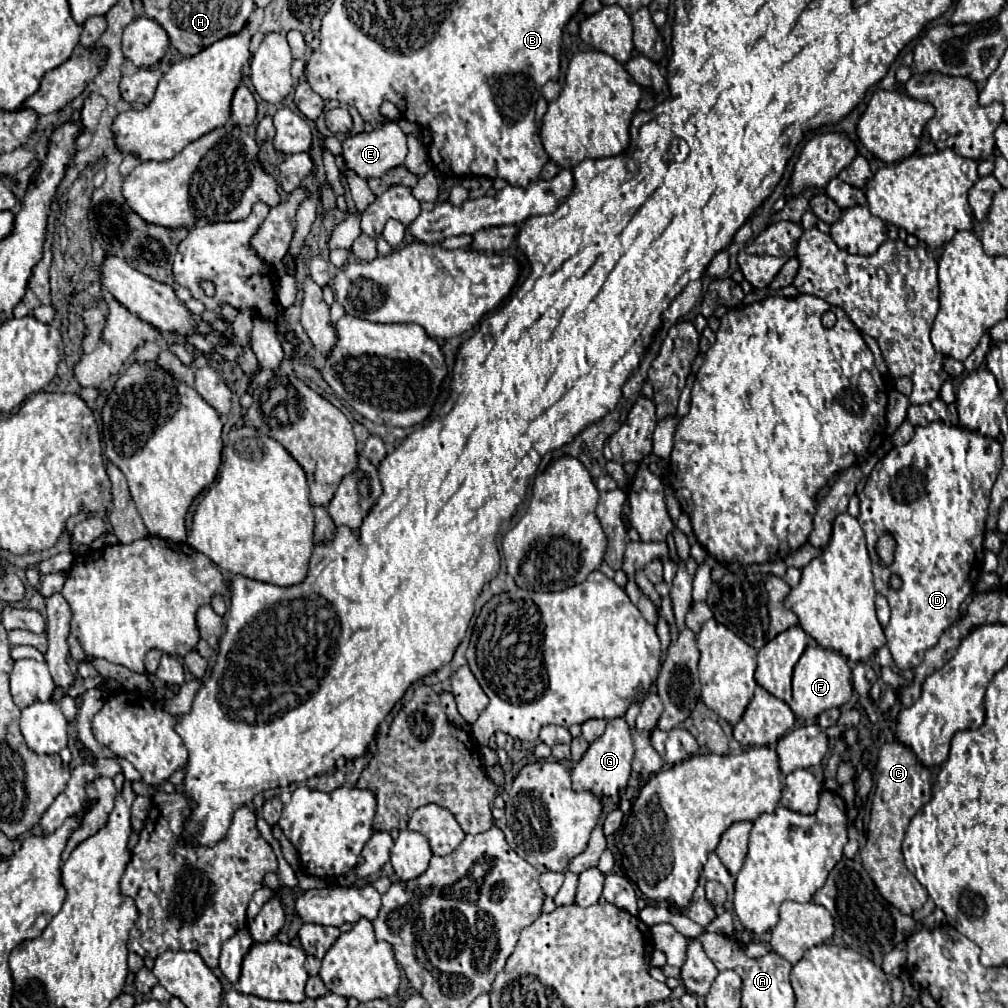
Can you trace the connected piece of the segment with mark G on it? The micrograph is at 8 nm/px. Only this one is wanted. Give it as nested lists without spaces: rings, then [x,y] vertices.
[[[624,718],[608,720],[606,732],[594,744],[590,744],[582,760],[572,768],[572,790],[592,792],[598,798],[622,794],[630,780],[632,758],[634,758],[634,746],[632,746],[628,724],[624,722]]]

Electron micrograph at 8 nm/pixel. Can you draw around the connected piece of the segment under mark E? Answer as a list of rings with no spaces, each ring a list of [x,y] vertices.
[[[388,122],[378,130],[372,130],[370,134],[362,132],[356,136],[350,136],[342,142],[342,162],[348,170],[354,170],[360,178],[370,180],[370,178],[380,178],[392,168],[404,166],[406,158],[406,134],[398,128],[398,124]]]

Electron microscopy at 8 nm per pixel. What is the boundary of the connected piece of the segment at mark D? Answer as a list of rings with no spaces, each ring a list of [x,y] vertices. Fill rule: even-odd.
[[[930,422],[928,426],[918,426],[916,428],[916,434],[912,436],[912,440],[904,446],[894,446],[872,470],[868,482],[866,482],[866,488],[862,490],[860,494],[860,502],[862,502],[862,508],[860,508],[860,516],[858,516],[858,522],[866,534],[866,542],[868,542],[868,554],[870,554],[870,560],[872,560],[872,574],[874,574],[874,586],[876,586],[876,592],[882,594],[888,604],[890,604],[890,610],[892,610],[892,616],[890,616],[890,622],[888,626],[884,628],[884,634],[886,634],[886,640],[888,640],[888,648],[890,648],[890,654],[896,662],[896,666],[900,670],[906,670],[906,668],[914,668],[922,662],[924,658],[924,652],[928,648],[932,648],[940,634],[950,628],[958,616],[960,616],[960,604],[966,600],[966,596],[974,590],[974,584],[976,584],[976,578],[980,576],[982,572],[982,562],[984,562],[984,530],[986,530],[986,516],[988,516],[988,492],[992,490],[994,482],[996,482],[996,476],[1000,472],[1000,466],[1002,466],[1002,444],[998,440],[992,440],[992,438],[986,438],[982,434],[976,434],[976,432],[968,432],[968,430],[962,430],[962,428],[956,428],[956,426],[946,426],[944,422]],[[882,534],[894,534],[896,538],[896,560],[892,562],[892,566],[888,568],[880,568],[878,566],[878,556],[876,556],[876,542]],[[890,576],[900,576],[902,580],[902,586],[898,590],[892,590],[890,588]]]

